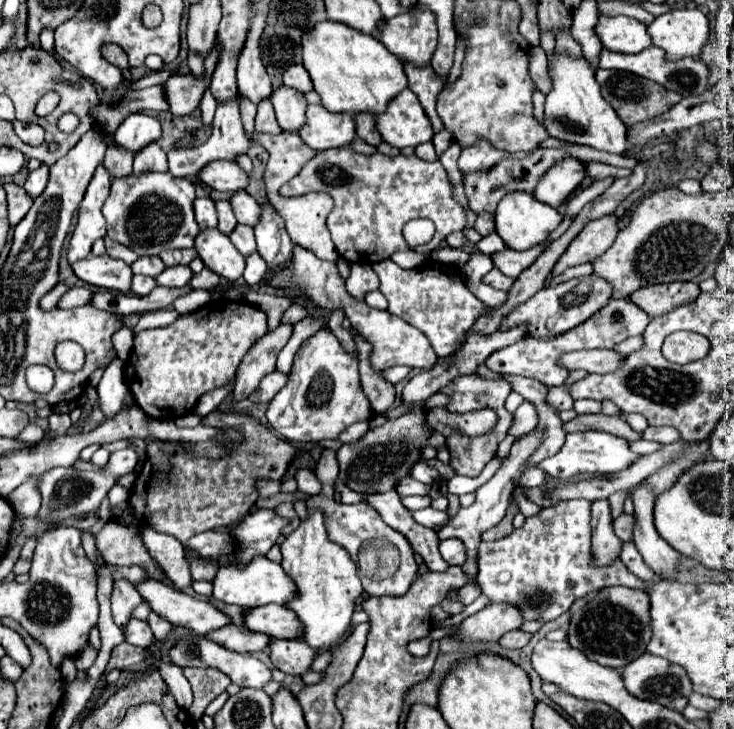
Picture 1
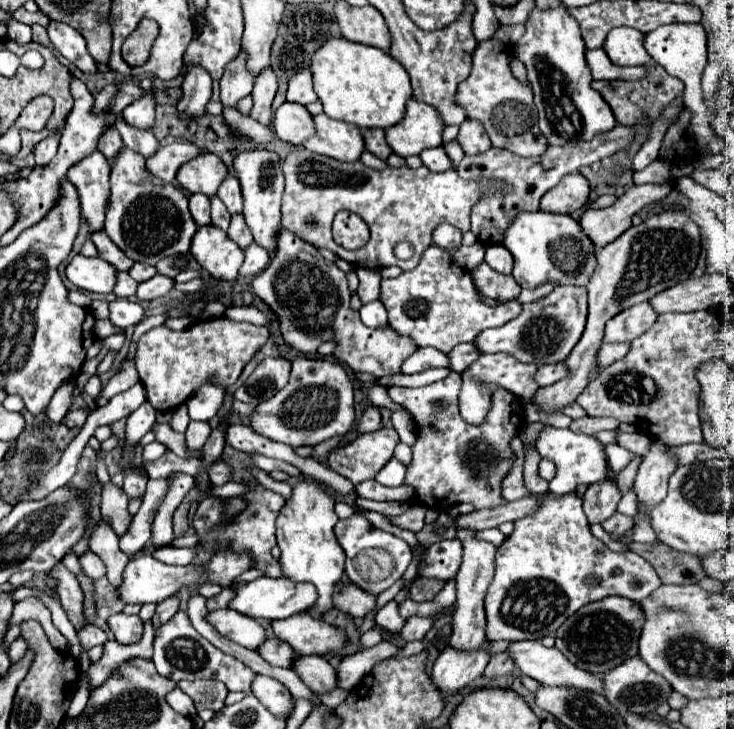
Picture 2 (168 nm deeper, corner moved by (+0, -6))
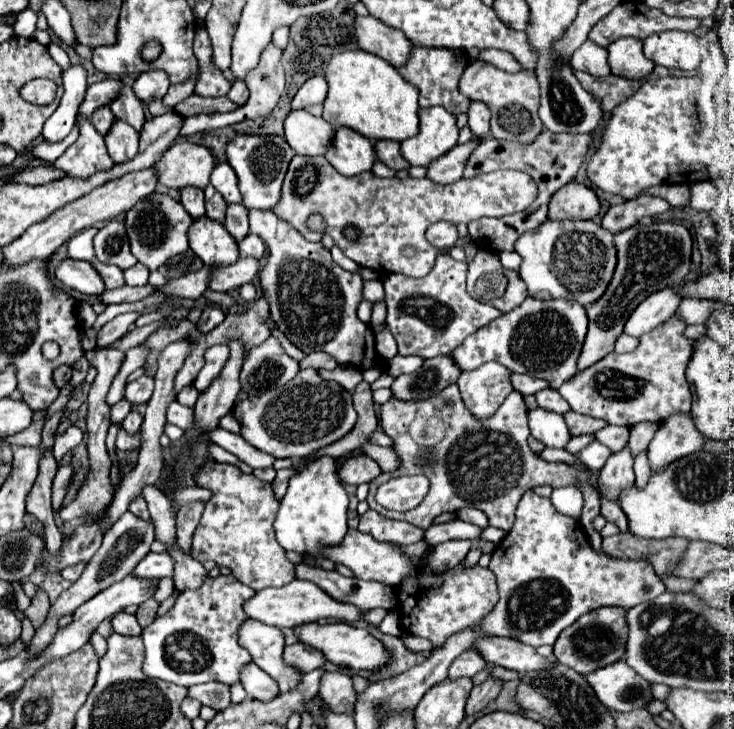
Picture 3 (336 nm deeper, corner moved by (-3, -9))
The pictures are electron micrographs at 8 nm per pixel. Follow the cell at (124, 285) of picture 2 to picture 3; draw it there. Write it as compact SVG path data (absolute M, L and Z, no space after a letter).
M97 260L91 262L95 266L95 270L99 272L99 276L103 278L105 282L105 288L111 290L111 288L119 288L119 286L125 286L125 280L123 280L123 270L121 268L115 268L115 266L107 266L107 264L99 264Z

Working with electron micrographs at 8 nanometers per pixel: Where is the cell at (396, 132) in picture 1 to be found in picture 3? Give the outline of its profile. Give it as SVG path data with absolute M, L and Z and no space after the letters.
M431 106L419 110L419 134L401 142L401 152L411 166L427 168L435 158L457 146L457 118L445 108Z

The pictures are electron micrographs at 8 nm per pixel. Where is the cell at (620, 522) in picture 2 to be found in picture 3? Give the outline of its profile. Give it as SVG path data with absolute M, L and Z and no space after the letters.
M601 498L601 516L607 522L613 522L619 526L619 530L627 530L627 516L623 514L623 510L619 508L619 504L615 504L613 500L603 500Z

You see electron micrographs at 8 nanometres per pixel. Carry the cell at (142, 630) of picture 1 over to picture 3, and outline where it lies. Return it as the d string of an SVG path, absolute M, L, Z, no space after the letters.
M119 612L119 614L113 616L111 624L113 624L115 632L125 634L125 636L139 636L141 634L141 626L139 626L139 622L137 622L137 618L133 614Z

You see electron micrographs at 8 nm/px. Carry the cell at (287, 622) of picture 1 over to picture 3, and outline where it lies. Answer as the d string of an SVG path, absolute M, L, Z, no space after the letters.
M303 624L299 628L295 628L295 636L299 638L299 642L309 644L317 650L321 650L325 654L325 658L337 666L343 668L351 668L351 670L379 670L383 666L387 666L393 658L393 654L375 638L371 636L365 628L355 628L349 624Z

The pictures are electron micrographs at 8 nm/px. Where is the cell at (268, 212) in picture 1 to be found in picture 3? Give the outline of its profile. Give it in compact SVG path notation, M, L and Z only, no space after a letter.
M237 134L227 144L227 162L237 174L243 204L247 208L273 208L281 196L281 184L287 166L293 158L293 148L277 134Z

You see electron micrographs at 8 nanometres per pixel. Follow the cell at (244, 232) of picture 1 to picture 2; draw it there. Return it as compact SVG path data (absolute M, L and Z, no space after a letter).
M232 215L232 223L228 227L228 237L240 247L246 249L252 243L252 233L242 215Z

